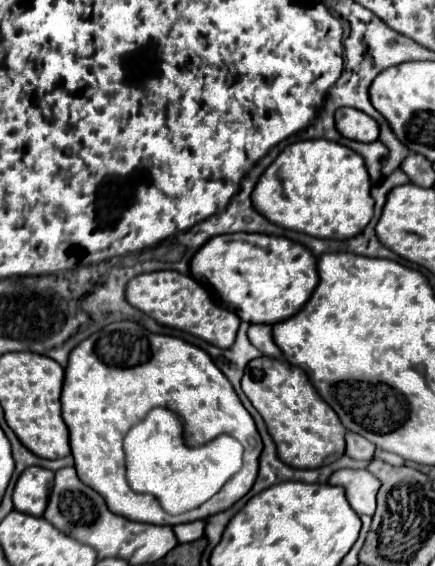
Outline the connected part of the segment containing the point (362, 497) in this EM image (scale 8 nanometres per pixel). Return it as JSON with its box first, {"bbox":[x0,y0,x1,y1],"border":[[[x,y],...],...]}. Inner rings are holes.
{"bbox":[328,470,380,516],"border":[[[336,470],[328,484],[342,486],[346,490],[346,498],[350,506],[362,516],[372,516],[376,510],[376,494],[380,488],[380,480],[372,476],[368,470]]]}

